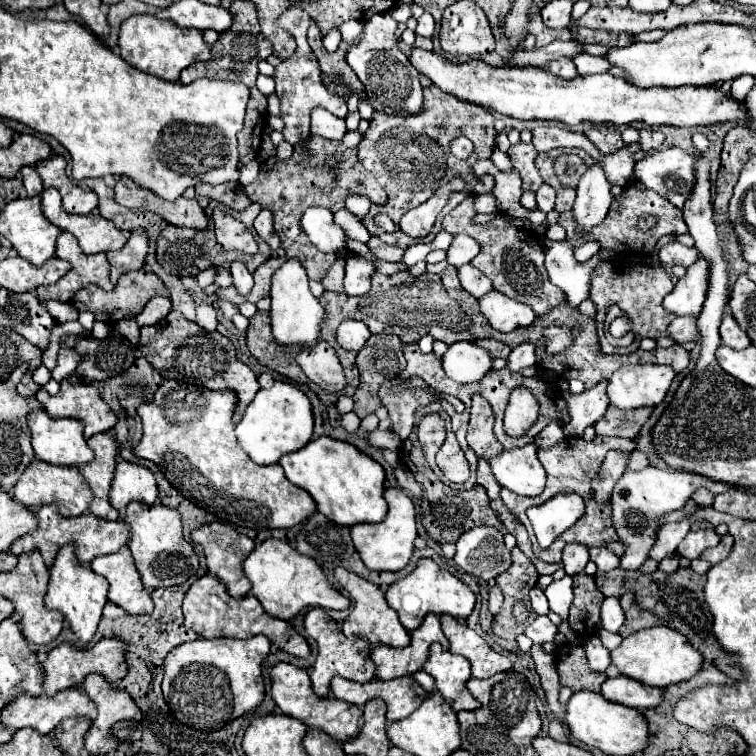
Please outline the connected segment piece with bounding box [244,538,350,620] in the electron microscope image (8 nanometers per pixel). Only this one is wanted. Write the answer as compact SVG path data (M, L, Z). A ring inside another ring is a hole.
M270 538L252 550L244 562L244 574L252 582L252 594L260 600L264 610L282 620L292 620L304 608L346 610L350 606L350 600L328 582L314 558L300 554L294 546L276 538Z

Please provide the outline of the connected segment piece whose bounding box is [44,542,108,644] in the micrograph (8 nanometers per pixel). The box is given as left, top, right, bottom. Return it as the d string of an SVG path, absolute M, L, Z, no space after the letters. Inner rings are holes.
M72 542L62 546L62 550L58 552L58 556L52 564L52 570L50 570L50 582L48 582L48 592L44 596L44 602L46 602L46 608L54 608L64 614L72 632L78 636L78 640L82 644L88 644L96 632L104 602L108 602L106 594L108 594L106 578L96 574L90 566L82 566L78 562L76 548Z

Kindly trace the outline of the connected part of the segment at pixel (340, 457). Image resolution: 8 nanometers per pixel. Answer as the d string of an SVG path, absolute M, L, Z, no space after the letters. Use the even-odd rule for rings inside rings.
M320 436L308 442L304 448L284 454L278 464L284 468L286 478L294 486L304 488L316 500L318 512L340 526L382 522L382 518L388 514L388 504L382 496L384 468L348 442Z

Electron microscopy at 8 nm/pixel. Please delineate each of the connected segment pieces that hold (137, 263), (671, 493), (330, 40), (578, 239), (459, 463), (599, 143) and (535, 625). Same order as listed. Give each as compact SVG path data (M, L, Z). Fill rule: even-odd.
M134 228L126 246L122 250L110 252L106 256L108 256L108 262L112 266L110 278L114 284L118 282L118 278L122 274L132 272L132 270L140 270L144 266L146 256L148 256L148 234L146 234L146 230Z
M648 466L640 472L624 470L622 478L616 482L612 490L612 506L614 506L612 518L614 518L614 526L618 530L620 542L626 546L626 552L620 560L620 568L638 570L644 564L652 544L656 542L656 530L658 530L656 520L672 510L682 508L694 494L694 490L710 488L714 494L720 494L731 487L733 486L725 482L698 476L692 472L682 472L682 470L660 470L654 466Z
M330 30L330 34L328 34L328 32L324 34L324 48L326 48L328 52L336 52L340 40L342 40L340 30Z
M630 182L624 186L624 192L620 198L616 198L610 206L610 214L604 218L602 224L598 224L590 234L586 236L576 236L576 226L574 226L574 218L570 212L564 212L558 220L560 226L566 228L568 236L566 240L572 244L572 246L582 246L584 242L590 242L590 240L598 240L602 248L610 248L610 250L616 250L620 254L650 254L654 248L656 248L656 242L662 238L662 236L668 236L668 234L688 234L688 226L682 218L682 210L680 208L674 208L670 202L666 202L666 198L658 196L654 190L648 190L646 186L642 186L640 182ZM644 214L654 214L658 218L658 224L656 228L648 230L648 232L640 232L636 228L638 220L644 216Z
M446 420L446 428L448 428L448 436L436 454L436 464L448 482L460 482L462 484L470 478L468 462L466 462L464 452L460 450L460 446L456 442L456 436L454 436L448 420Z
M600 126L600 128L592 128L586 132L588 140L594 142L594 146L602 152L602 154L612 154L620 148L626 148L626 144L620 138L620 132L614 126Z
M538 616L528 628L526 628L526 636L534 642L534 644L546 644L546 642L554 642L558 628L550 622L548 616Z

